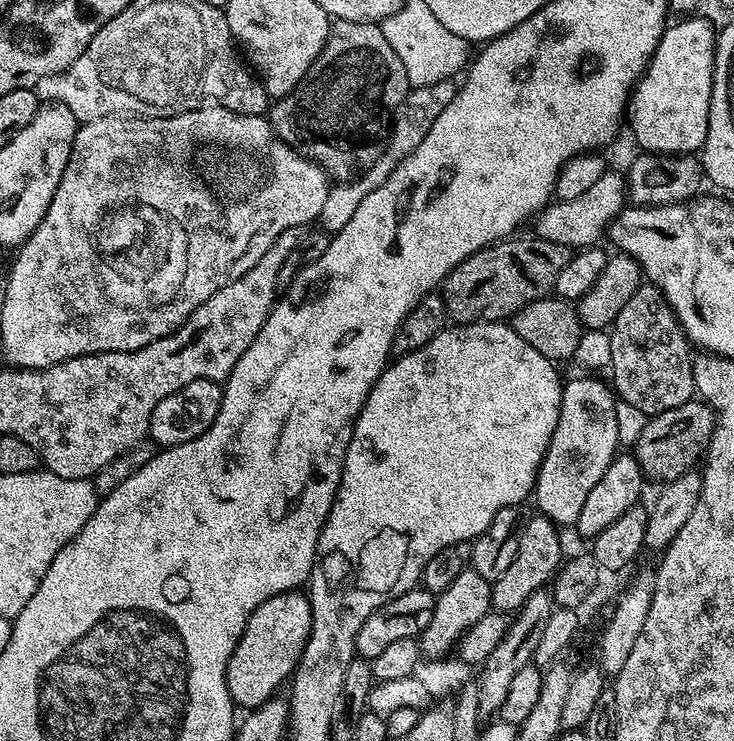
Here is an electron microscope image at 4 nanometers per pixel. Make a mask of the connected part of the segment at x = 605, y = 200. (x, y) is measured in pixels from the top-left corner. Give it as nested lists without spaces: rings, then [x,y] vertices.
[[[606,170],[579,198],[556,200],[540,209],[535,217],[535,235],[542,240],[558,242],[569,250],[579,250],[597,243],[600,235],[607,233],[619,212],[623,212],[628,200],[628,182],[623,171]]]

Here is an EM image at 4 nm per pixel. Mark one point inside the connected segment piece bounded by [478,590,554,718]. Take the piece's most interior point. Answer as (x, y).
(518, 646)

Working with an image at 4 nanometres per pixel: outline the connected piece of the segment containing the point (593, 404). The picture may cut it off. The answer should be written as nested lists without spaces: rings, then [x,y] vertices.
[[[580,374],[577,380],[572,380],[563,385],[564,393],[560,403],[558,414],[558,426],[548,443],[548,449],[540,469],[536,475],[536,487],[534,489],[534,501],[538,507],[539,515],[547,520],[553,520],[557,526],[575,525],[578,513],[582,510],[582,502],[586,502],[590,490],[598,483],[598,478],[606,474],[606,466],[618,454],[621,447],[619,440],[618,418],[616,417],[617,397],[613,389],[607,383],[599,380],[596,374]]]

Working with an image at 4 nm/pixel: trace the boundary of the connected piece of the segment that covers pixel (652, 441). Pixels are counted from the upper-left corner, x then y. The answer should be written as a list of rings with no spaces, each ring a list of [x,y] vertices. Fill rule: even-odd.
[[[691,400],[673,410],[649,417],[632,448],[645,477],[649,481],[665,484],[690,470],[707,449],[715,424],[715,413],[701,400]]]

